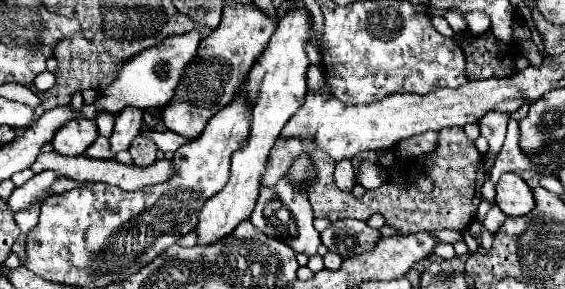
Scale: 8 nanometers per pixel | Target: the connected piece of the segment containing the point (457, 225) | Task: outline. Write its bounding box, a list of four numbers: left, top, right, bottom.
[261,127,485,233]

